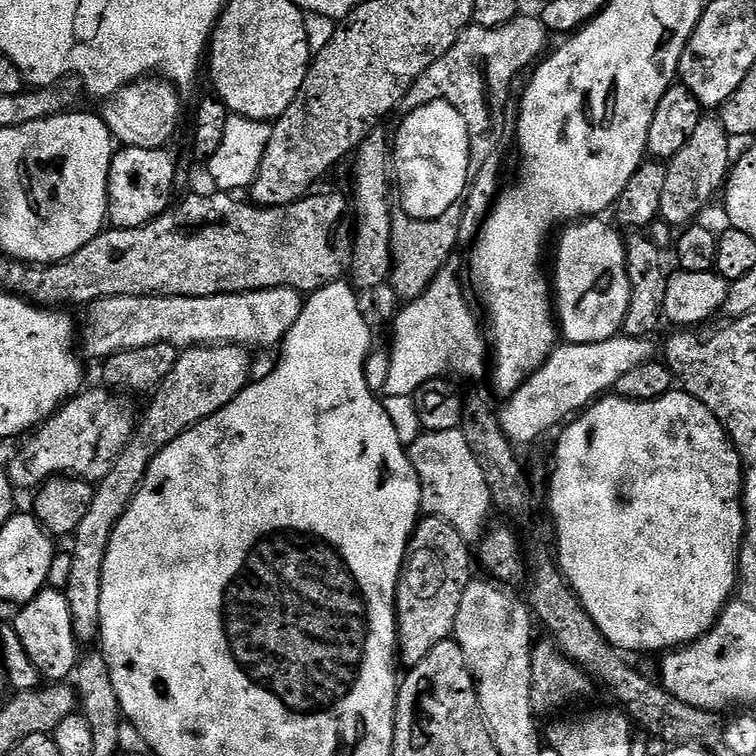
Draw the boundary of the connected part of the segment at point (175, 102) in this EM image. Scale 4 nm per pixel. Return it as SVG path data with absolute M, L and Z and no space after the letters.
M145 78L128 84L122 90L118 91L112 97L105 101L105 108L102 109L104 121L107 128L111 130L112 137L121 145L129 148L156 149L168 146L168 142L176 132L180 120L180 100L179 91L175 85L162 78Z

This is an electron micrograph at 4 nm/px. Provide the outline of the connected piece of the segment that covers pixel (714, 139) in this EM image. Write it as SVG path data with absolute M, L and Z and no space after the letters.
M701 118L694 134L690 134L690 142L678 150L671 160L667 161L666 186L662 189L662 206L659 219L668 224L687 226L697 219L696 216L712 200L712 195L725 187L734 160L734 152L728 149L730 137L720 125L719 119Z

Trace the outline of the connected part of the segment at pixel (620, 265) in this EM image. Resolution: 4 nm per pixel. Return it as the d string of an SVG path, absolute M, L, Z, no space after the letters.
M584 218L579 222L569 223L559 233L561 236L560 245L556 248L556 276L554 272L554 312L558 317L559 331L569 344L602 342L617 335L624 327L626 310L630 306L630 278L626 274L624 253L626 240L623 235L619 236L621 233L611 223L603 224L602 221L600 218Z

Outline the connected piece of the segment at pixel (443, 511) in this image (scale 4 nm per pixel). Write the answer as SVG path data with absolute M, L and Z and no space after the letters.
M460 429L420 434L410 444L410 455L420 483L423 515L437 516L450 522L450 526L454 526L454 530L458 530L464 540L479 541L489 527L488 515L493 515L494 509L482 466L478 466L478 458L474 458Z

